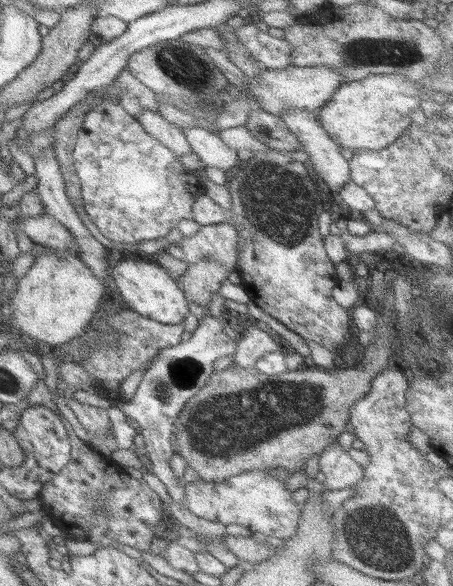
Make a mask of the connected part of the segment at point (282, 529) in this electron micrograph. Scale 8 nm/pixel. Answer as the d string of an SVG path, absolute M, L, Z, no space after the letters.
M244 471L224 479L221 483L203 480L187 482L184 485L182 505L195 517L221 525L240 525L252 533L262 533L280 541L295 534L300 507L291 500L291 491L284 487L282 474L270 471Z

